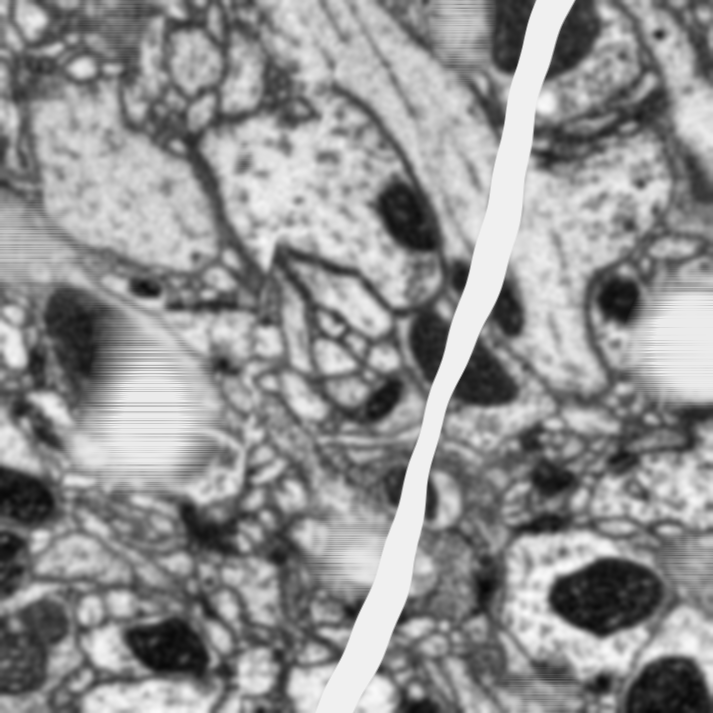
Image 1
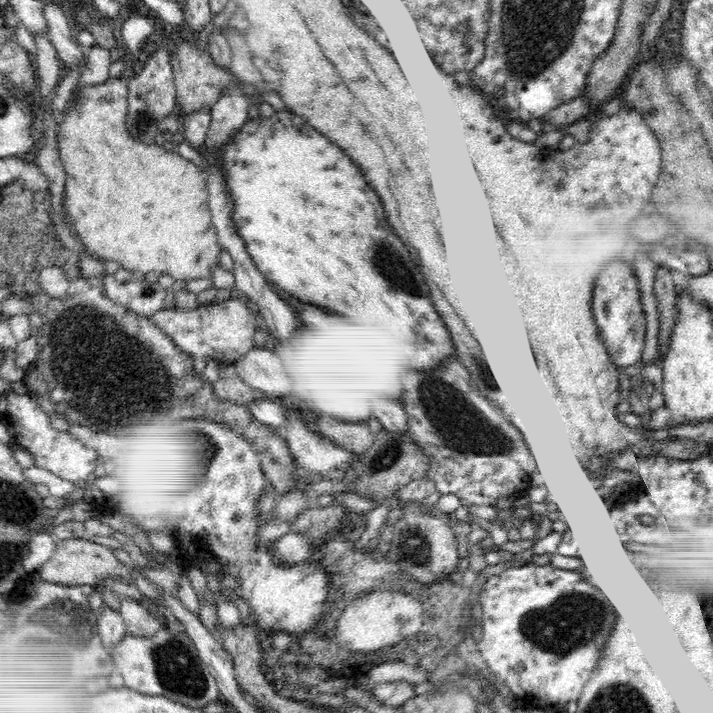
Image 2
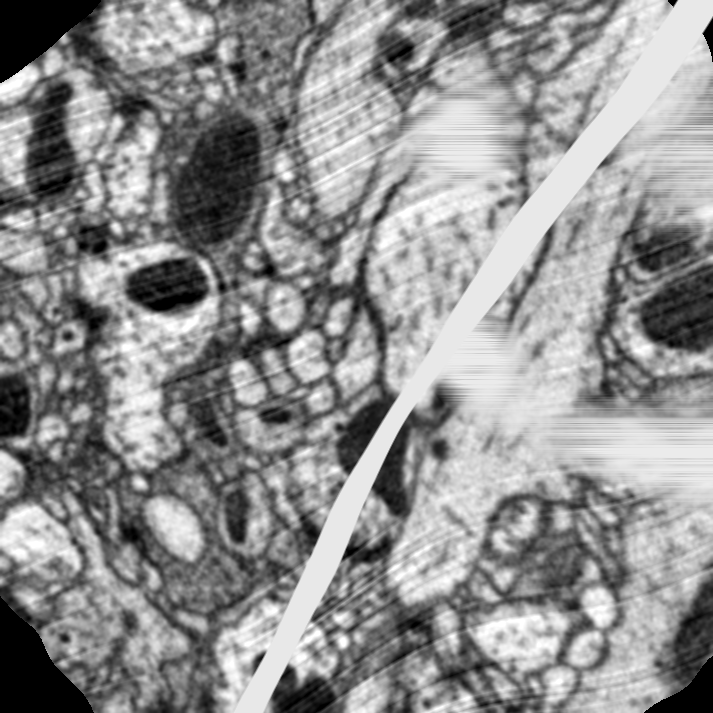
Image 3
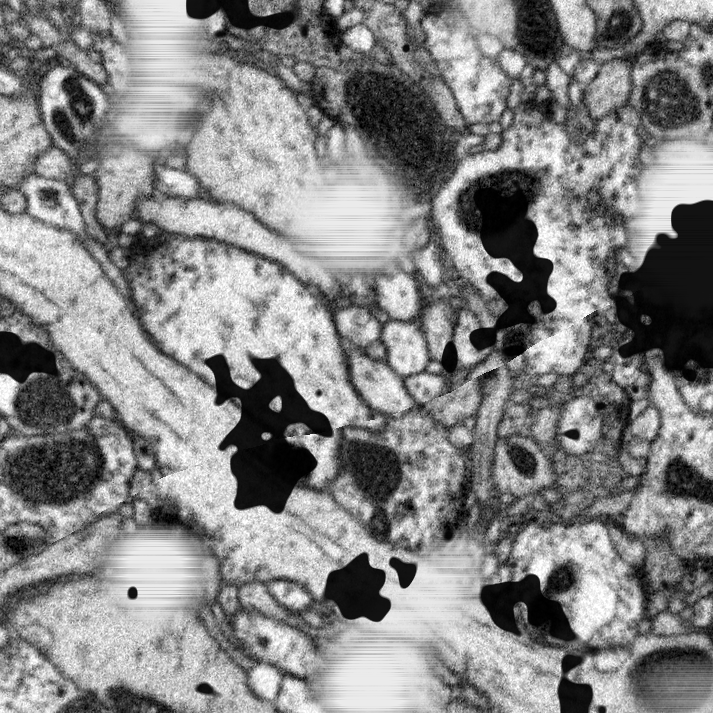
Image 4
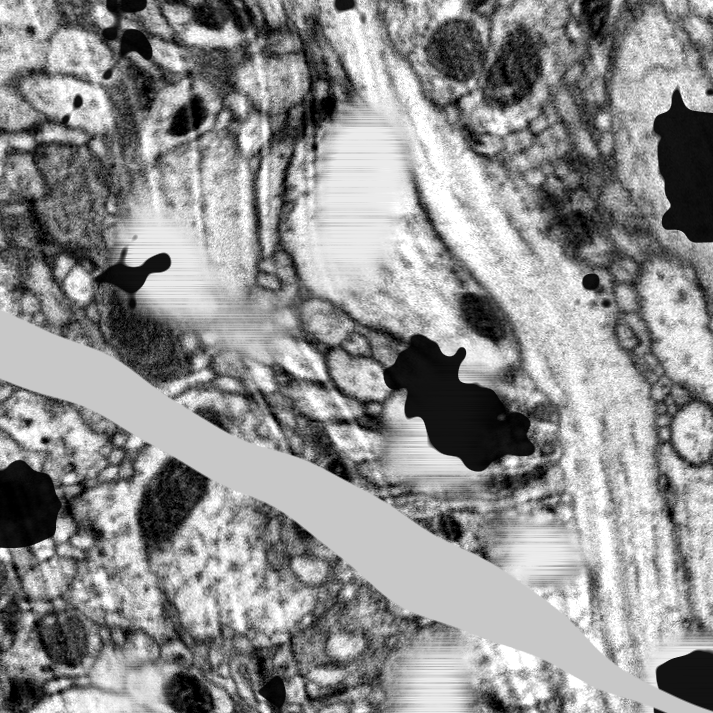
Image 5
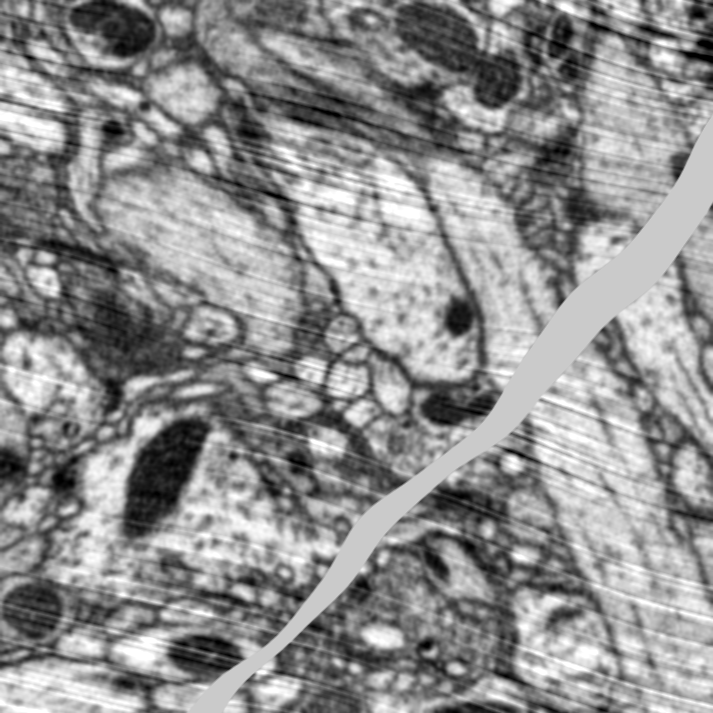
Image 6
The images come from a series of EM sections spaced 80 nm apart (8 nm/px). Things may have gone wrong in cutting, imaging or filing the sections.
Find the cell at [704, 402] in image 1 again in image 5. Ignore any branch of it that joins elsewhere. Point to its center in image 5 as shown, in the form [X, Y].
[696, 435]

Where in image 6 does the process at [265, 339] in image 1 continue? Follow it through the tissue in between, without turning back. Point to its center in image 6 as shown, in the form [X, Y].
[312, 370]

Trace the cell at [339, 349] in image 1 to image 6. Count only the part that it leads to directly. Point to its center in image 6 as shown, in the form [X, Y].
[345, 381]

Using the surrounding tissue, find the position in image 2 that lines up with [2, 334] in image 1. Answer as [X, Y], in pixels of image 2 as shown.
[0, 345]

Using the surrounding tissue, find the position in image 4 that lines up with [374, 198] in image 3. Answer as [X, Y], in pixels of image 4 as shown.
[267, 238]

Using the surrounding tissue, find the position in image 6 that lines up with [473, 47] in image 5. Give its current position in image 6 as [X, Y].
[467, 38]

